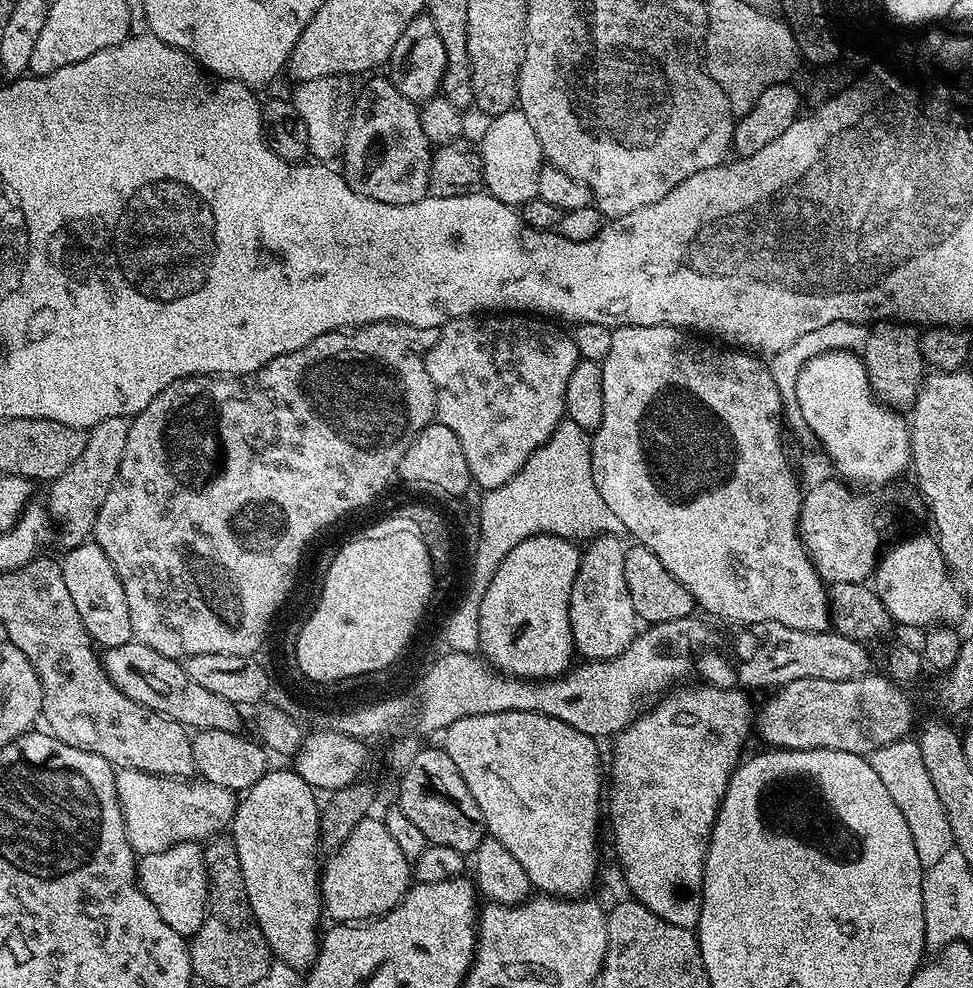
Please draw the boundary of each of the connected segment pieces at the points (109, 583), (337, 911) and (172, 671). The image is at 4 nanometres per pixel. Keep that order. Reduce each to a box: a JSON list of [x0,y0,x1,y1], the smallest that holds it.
[[62,542,130,646],[320,818,410,922],[102,642,243,732]]

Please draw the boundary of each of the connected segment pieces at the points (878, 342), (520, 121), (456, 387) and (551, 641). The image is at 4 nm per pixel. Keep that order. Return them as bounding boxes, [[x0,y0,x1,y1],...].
[[862,320,926,410],[478,106,546,206],[424,314,581,489],[478,536,581,680]]

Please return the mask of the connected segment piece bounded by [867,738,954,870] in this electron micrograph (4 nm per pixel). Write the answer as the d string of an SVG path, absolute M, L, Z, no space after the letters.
M915 739L895 740L867 757L870 766L874 766L874 774L882 778L882 786L894 798L894 806L902 810L902 818L906 818L906 826L910 826L910 838L914 838L914 850L918 850L918 862L927 870L946 854L946 850L954 847L950 818L946 818L946 810L942 810L942 801L934 790L934 782L930 782L930 774L926 770L926 762L922 762L922 750Z

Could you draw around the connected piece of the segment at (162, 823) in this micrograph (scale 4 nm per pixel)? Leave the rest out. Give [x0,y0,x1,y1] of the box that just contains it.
[116,768,238,857]

